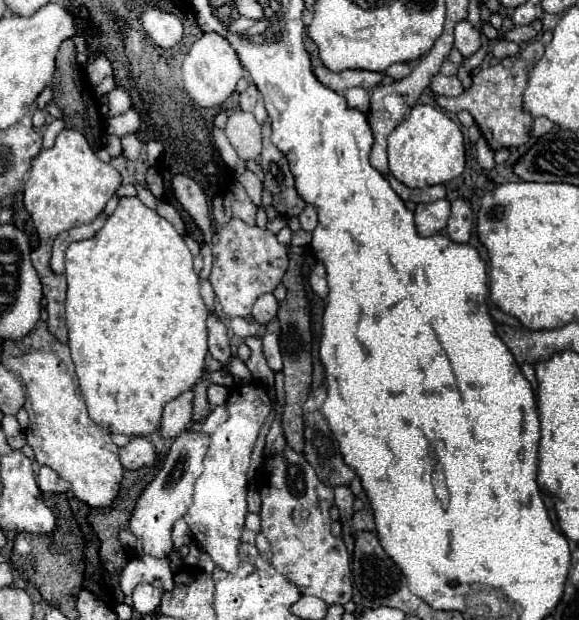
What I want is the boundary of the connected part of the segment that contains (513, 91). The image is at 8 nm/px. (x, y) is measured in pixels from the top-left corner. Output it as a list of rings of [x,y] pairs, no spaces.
[[[533,40],[533,64],[527,60],[527,52],[521,54],[521,58],[517,58],[517,62],[513,64],[513,68],[505,68],[503,64],[497,66],[489,66],[479,70],[473,76],[473,84],[469,90],[465,90],[461,96],[457,98],[443,98],[433,94],[433,100],[445,108],[447,112],[459,112],[459,110],[469,110],[471,116],[475,118],[482,136],[485,136],[487,144],[493,150],[501,150],[501,148],[511,148],[511,146],[521,146],[529,140],[529,128],[533,118],[521,110],[521,94],[527,86],[527,74],[529,70],[537,64],[537,60],[543,54],[543,44],[539,40]]]

